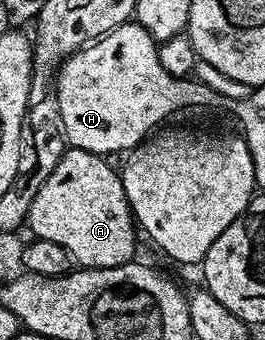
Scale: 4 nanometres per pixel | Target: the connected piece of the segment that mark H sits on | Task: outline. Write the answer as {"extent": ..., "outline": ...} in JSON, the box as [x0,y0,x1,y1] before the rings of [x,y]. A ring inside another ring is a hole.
{"extent":[56,22,222,157],"outline":[[[129,22],[93,40],[87,48],[81,48],[61,64],[56,78],[56,97],[62,114],[64,139],[71,147],[102,157],[107,157],[108,152],[128,154],[179,108],[216,108],[222,104],[222,97],[210,86],[199,82],[187,84],[187,79],[171,76],[164,65],[162,52],[156,48],[159,48],[158,41],[143,26]]]}

